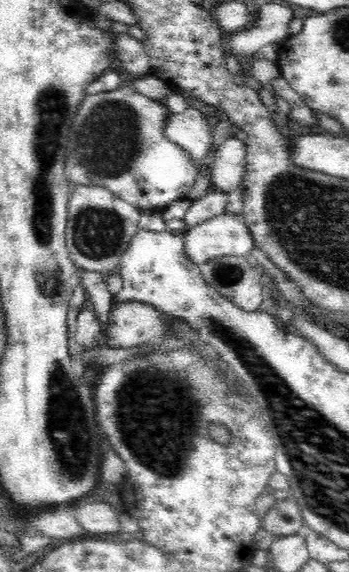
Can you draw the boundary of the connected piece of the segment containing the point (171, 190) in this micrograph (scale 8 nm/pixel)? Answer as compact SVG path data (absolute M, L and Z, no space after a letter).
M133 86L102 93L85 93L74 116L65 146L65 175L69 182L102 187L138 210L164 211L173 201L187 198L201 169L186 150L164 135L170 117L166 104L138 93Z

